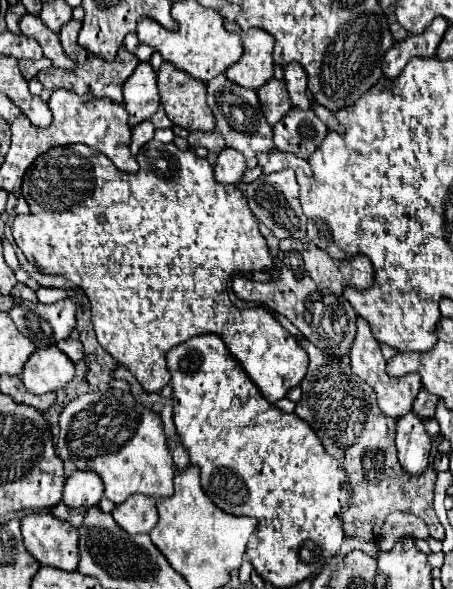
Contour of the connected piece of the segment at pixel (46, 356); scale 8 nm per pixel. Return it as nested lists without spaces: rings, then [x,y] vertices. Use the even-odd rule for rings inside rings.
[[[55,345],[37,349],[25,363],[21,379],[31,393],[49,393],[61,389],[73,379],[73,363]]]

